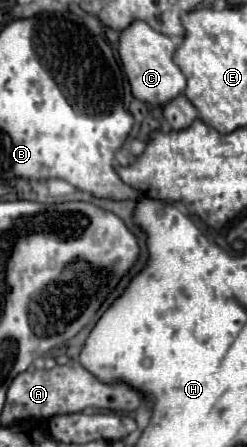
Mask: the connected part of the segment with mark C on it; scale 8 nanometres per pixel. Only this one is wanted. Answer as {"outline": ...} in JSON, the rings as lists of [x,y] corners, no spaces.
{"outline":[[[143,21],[131,23],[121,33],[119,55],[123,61],[125,73],[129,77],[131,91],[137,99],[151,103],[151,105],[167,105],[171,99],[175,99],[177,95],[181,95],[185,91],[185,75],[173,61],[175,51],[177,51],[177,47],[173,45],[173,41],[167,35],[157,33]]]}

